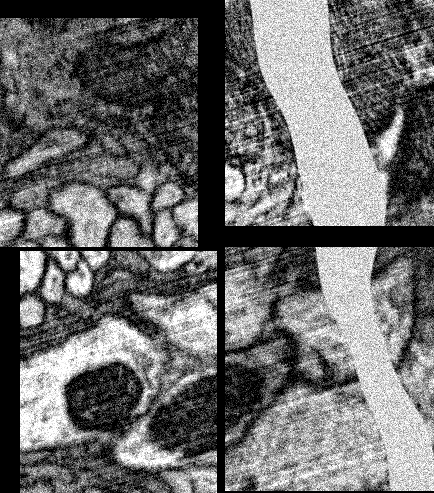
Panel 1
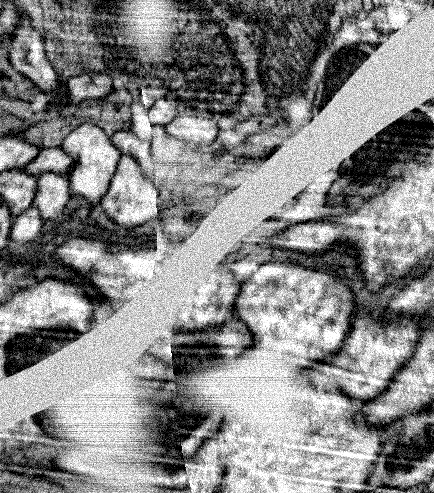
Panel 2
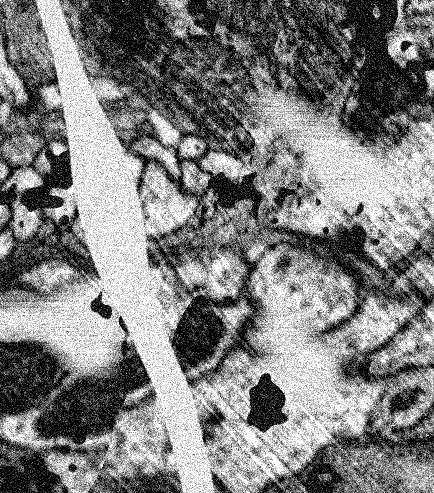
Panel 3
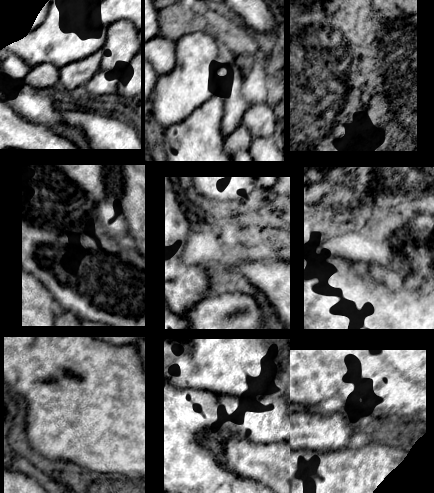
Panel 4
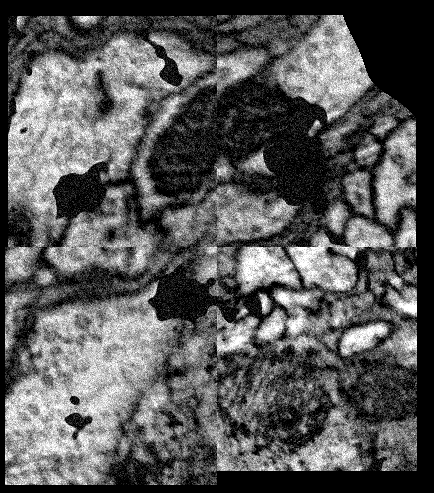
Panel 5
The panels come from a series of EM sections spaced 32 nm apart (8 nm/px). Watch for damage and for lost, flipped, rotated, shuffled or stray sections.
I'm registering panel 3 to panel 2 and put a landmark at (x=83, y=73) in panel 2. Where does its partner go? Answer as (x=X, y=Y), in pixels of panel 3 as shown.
(x=51, y=82)

